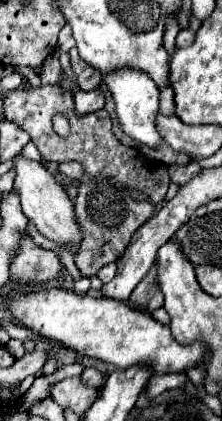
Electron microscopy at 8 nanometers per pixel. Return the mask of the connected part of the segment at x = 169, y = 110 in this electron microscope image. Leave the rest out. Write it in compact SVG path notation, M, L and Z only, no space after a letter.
M165 87L161 91L161 105L159 105L159 111L163 115L173 115L175 113L175 103L173 103L173 89L171 87Z

